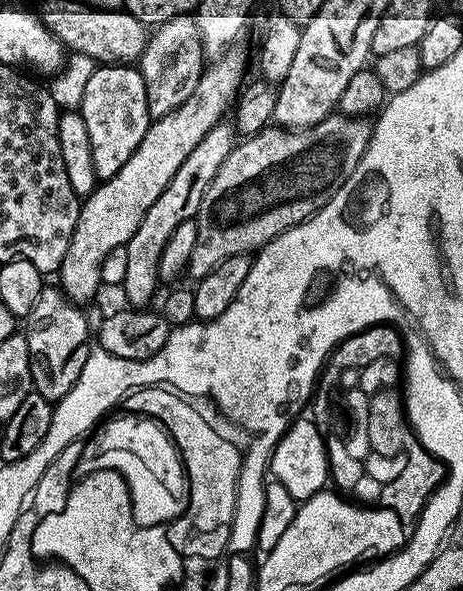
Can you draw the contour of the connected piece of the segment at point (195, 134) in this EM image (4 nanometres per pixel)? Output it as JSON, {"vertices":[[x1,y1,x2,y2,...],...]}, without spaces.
{"vertices":[[232,47,220,57,214,58,204,68,195,93,189,95,189,99,185,99,185,103,181,103,181,107,177,107,177,111,169,111,169,115,152,120,151,126,145,131,145,139,141,139,137,151,133,151,133,155,129,155,129,163,125,163,125,167,121,167,121,171,117,171,117,175,113,175,107,181,99,181,95,190,89,196,82,198,77,227,73,231,73,239,69,239,69,251,65,251,65,259,59,264,57,270,57,278,59,277,60,281,58,284,61,286,63,294,76,305,83,307,86,306,86,301,94,299,95,292,103,285,101,263,105,263,105,255,109,255,109,251,113,251,113,247,126,246,129,239,133,239,133,231,137,231,137,227,141,227,141,219,145,219,149,207,153,207,153,203,157,203,157,199,161,199,161,191,165,191,165,187,169,187,173,175,177,175,181,163,185,163,185,159,189,159,193,147,197,147,197,143,201,143,201,139,205,139,205,135,209,135,209,131,213,131,213,127,219,125,226,118,223,117,226,113,228,116,232,112,245,81,243,68,247,65,247,53,239,48]]}

